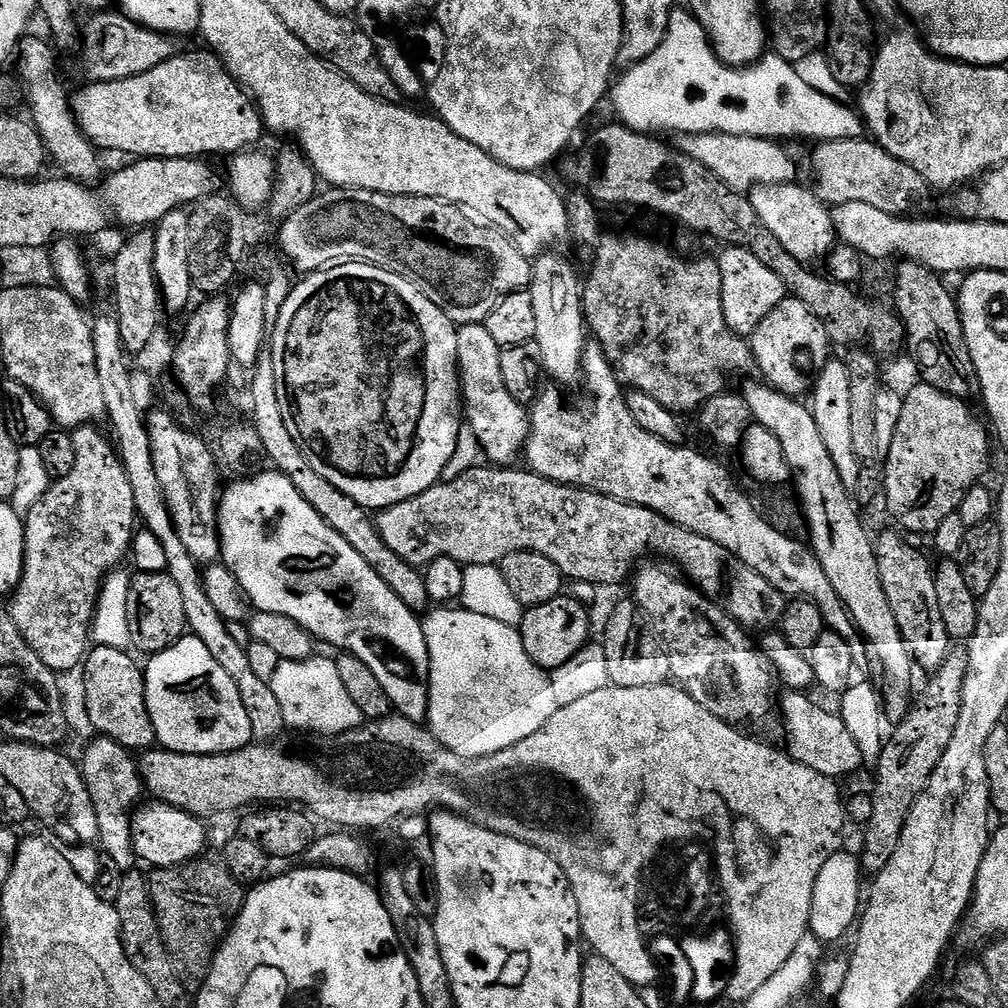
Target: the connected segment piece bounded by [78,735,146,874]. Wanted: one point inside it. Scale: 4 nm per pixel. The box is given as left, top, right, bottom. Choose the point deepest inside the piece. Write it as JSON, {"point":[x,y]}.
{"point":[112,775]}

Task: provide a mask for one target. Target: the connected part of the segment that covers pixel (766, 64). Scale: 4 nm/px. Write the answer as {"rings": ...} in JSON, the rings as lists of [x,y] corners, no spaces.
{"rings":[[[677,6],[673,8],[670,14],[670,22],[668,23],[668,29],[666,30],[666,38],[662,38],[662,46],[658,46],[658,50],[654,50],[654,54],[650,54],[650,58],[646,58],[642,62],[631,65],[625,72],[627,72],[610,92],[610,100],[612,96],[612,102],[614,108],[618,114],[617,119],[627,125],[628,128],[632,128],[635,132],[647,132],[649,134],[660,134],[660,131],[664,132],[676,132],[675,134],[687,134],[690,136],[697,136],[703,132],[721,132],[722,134],[730,134],[731,136],[756,136],[759,140],[775,140],[777,142],[787,140],[786,138],[806,138],[808,140],[814,140],[813,142],[828,142],[834,141],[837,138],[842,139],[856,139],[862,138],[866,132],[866,126],[861,118],[860,114],[847,103],[837,102],[834,98],[826,98],[822,94],[818,94],[818,90],[811,89],[809,85],[801,77],[799,77],[796,71],[793,61],[784,60],[780,56],[775,54],[765,54],[760,57],[754,64],[747,66],[729,67],[724,64],[716,56],[716,52],[713,51],[712,45],[708,43],[707,36],[704,35],[704,27],[697,22],[695,16],[687,7]]]}

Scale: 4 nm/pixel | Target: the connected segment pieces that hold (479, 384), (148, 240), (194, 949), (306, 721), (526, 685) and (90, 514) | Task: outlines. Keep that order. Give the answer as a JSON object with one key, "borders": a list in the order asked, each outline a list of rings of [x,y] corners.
{"borders":[[[[463,324],[457,329],[458,366],[464,416],[476,438],[481,453],[491,465],[508,466],[520,456],[529,436],[530,416],[527,409],[506,390],[502,380],[502,349],[491,337],[487,325]]],[[[136,230],[121,246],[112,260],[112,288],[116,291],[114,315],[118,318],[118,330],[122,330],[124,351],[144,352],[152,344],[160,328],[160,287],[154,270],[154,242],[156,233],[152,230]]],[[[209,858],[192,860],[173,868],[147,873],[152,908],[156,911],[162,942],[185,984],[199,986],[210,974],[225,936],[244,908],[245,889],[228,873],[223,863]]],[[[314,654],[308,660],[282,660],[278,670],[274,670],[274,678],[270,681],[275,696],[282,706],[282,718],[289,729],[297,728],[300,732],[317,732],[317,737],[327,738],[337,736],[343,732],[350,731],[351,728],[358,728],[362,723],[362,717],[358,706],[354,706],[354,701],[350,698],[350,693],[346,691],[346,685],[342,682],[338,674],[338,666],[335,659]]],[[[463,608],[434,609],[422,622],[430,654],[426,724],[446,750],[454,750],[462,758],[498,754],[498,750],[538,734],[558,705],[578,702],[578,698],[586,698],[594,690],[609,687],[603,643],[585,644],[570,662],[562,662],[549,675],[526,654],[519,627]]],[[[85,426],[72,432],[74,470],[70,470],[70,474],[66,474],[66,478],[52,480],[48,485],[46,494],[42,494],[42,498],[38,498],[38,502],[34,502],[34,506],[24,517],[24,569],[16,591],[10,596],[12,621],[14,626],[18,626],[18,634],[22,634],[22,638],[26,638],[30,650],[34,650],[34,654],[38,654],[38,658],[42,658],[42,662],[46,662],[46,666],[50,666],[50,670],[55,673],[83,665],[90,651],[92,619],[96,613],[96,599],[100,596],[102,581],[109,572],[119,569],[123,565],[120,563],[123,562],[124,558],[126,560],[129,555],[133,536],[138,531],[138,513],[134,506],[134,490],[130,490],[130,478],[126,474],[124,463],[120,460],[120,454],[115,443],[109,437],[107,440],[98,429],[99,427],[96,426]]]]}

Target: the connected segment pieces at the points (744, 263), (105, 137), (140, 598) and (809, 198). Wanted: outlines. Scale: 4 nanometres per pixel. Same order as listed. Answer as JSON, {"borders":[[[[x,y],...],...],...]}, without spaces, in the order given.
{"borders":[[[[728,246],[723,251],[718,256],[722,274],[722,314],[726,314],[726,324],[734,335],[750,338],[754,330],[758,330],[758,322],[762,322],[778,302],[786,299],[788,291],[782,278],[756,258],[749,248]]],[[[203,50],[204,52],[188,52],[171,56],[169,60],[164,62],[162,66],[154,66],[154,70],[150,70],[146,74],[138,74],[134,78],[126,78],[125,80],[115,80],[114,82],[88,82],[80,93],[71,97],[72,112],[76,116],[76,121],[81,130],[86,134],[86,138],[97,149],[105,150],[109,148],[112,152],[125,152],[128,158],[147,158],[156,156],[162,158],[178,158],[179,156],[191,156],[193,158],[212,158],[215,152],[228,152],[227,154],[235,154],[248,149],[260,140],[260,135],[265,135],[264,120],[260,116],[260,110],[256,107],[251,95],[246,91],[244,85],[239,84],[232,75],[224,68],[224,63],[216,57],[216,53],[211,50]]],[[[137,571],[130,579],[130,594],[126,598],[126,618],[130,618],[130,638],[135,651],[155,654],[177,644],[188,632],[186,609],[182,593],[167,571],[144,573]]],[[[761,184],[752,188],[748,197],[762,224],[794,258],[806,264],[811,260],[827,257],[835,248],[838,237],[833,228],[829,207],[817,197],[813,189],[806,189],[799,184]]]]}

